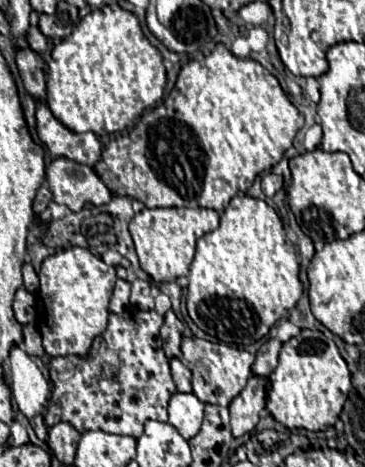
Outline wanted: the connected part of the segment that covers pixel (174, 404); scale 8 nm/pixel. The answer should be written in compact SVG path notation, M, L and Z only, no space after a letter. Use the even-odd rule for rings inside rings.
M175 393L169 401L169 423L183 439L193 439L203 421L203 403L193 393Z

